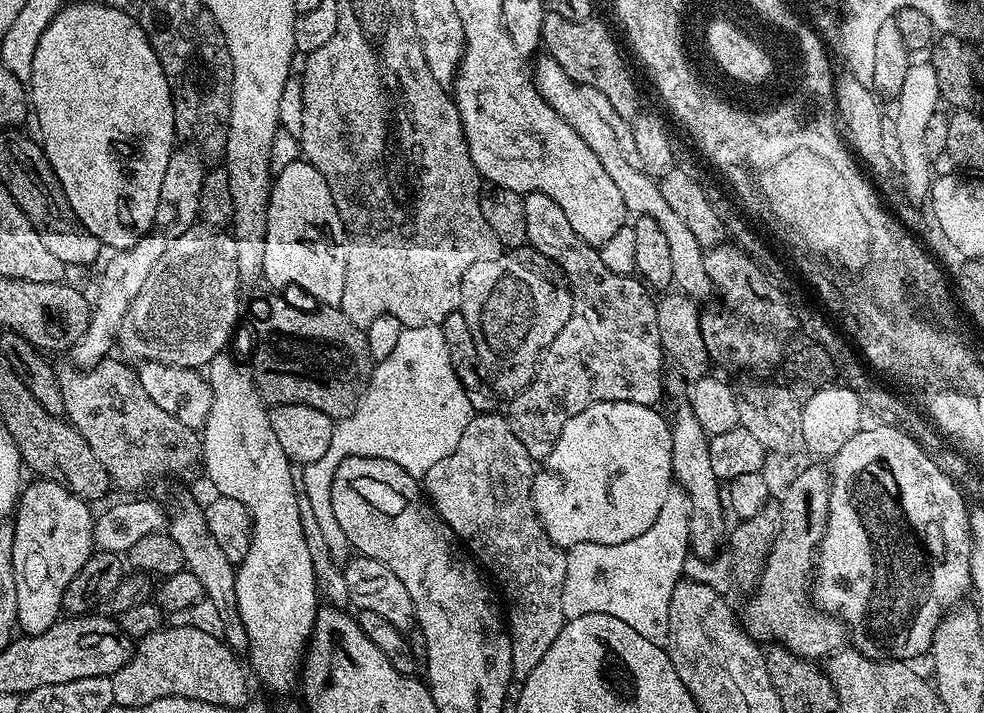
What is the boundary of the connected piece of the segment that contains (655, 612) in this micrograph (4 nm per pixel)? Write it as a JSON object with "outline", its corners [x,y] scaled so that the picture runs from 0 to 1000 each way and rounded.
{"outline":[[[684,687],[679,691],[677,704],[673,704],[673,715],[669,727],[665,727],[665,738],[661,738],[657,749],[648,749],[648,755],[640,760],[628,760],[624,766],[588,763],[576,770],[575,816],[571,822],[571,856],[574,871],[591,867],[591,861],[620,861],[620,867],[636,872],[636,878],[641,878],[660,900],[678,905],[681,889],[681,842],[685,839],[685,827],[696,806],[695,788],[701,780],[700,715],[699,696],[695,690]]]}

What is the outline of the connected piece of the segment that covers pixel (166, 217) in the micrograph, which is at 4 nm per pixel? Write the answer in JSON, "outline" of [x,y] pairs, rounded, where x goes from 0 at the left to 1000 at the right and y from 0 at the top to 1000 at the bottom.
{"outline":[[[191,208],[178,209],[173,222],[173,227],[170,229],[169,245],[165,252],[165,265],[162,278],[161,295],[158,300],[158,318],[160,321],[165,320],[170,323],[168,330],[162,323],[155,324],[147,330],[136,346],[121,349],[114,356],[114,362],[109,367],[104,387],[102,390],[102,407],[100,415],[93,429],[92,450],[89,454],[88,466],[75,482],[69,492],[69,502],[76,509],[74,511],[79,516],[90,516],[98,511],[102,511],[107,504],[118,484],[118,474],[120,463],[124,457],[124,446],[130,438],[132,429],[136,424],[136,418],[142,415],[144,404],[148,398],[149,391],[157,379],[157,373],[161,370],[163,365],[167,363],[168,351],[171,345],[172,332],[181,331],[193,321],[198,316],[201,297],[201,276],[204,271],[205,255],[209,245],[209,236],[206,236],[206,223],[194,209]]]}

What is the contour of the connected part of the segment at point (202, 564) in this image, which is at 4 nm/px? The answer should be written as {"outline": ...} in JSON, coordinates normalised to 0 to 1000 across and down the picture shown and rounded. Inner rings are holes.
{"outline":[[[179,696],[175,701],[175,718],[173,712],[173,731],[170,734],[169,745],[171,750],[185,766],[187,773],[187,795],[197,805],[207,823],[207,835],[222,854],[222,861],[226,861],[228,874],[227,899],[237,912],[252,909],[252,891],[250,878],[246,878],[242,850],[240,849],[240,797],[238,787],[230,783],[226,777],[226,766],[222,766],[220,756],[213,749],[209,738],[206,711],[195,696]]]}

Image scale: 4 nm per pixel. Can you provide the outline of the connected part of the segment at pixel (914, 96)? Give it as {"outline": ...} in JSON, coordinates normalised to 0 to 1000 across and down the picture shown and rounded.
{"outline":[[[924,88],[921,115],[917,115],[917,126],[910,142],[911,202],[915,206],[915,236],[919,240],[919,261],[931,281],[937,279],[938,275],[940,279],[947,266],[949,251],[947,230],[949,230],[949,224],[941,210],[941,177],[945,171],[945,165],[953,156],[955,144],[953,104],[949,104],[947,88]]]}

